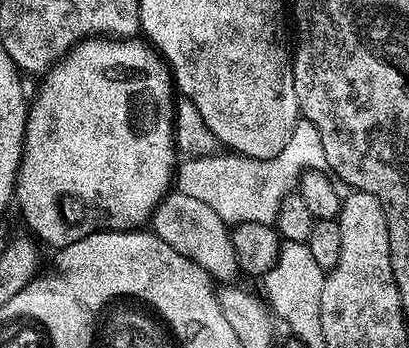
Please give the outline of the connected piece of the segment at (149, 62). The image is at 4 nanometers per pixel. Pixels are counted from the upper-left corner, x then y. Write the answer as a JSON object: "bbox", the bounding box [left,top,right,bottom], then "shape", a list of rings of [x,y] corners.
{"bbox":[16,37,176,249],"shape":[[[91,37],[79,41],[72,50],[62,56],[49,71],[45,72],[38,96],[33,96],[26,112],[26,136],[22,142],[22,164],[18,166],[16,207],[22,210],[22,219],[35,231],[43,244],[61,249],[94,235],[98,231],[132,231],[151,222],[154,210],[171,190],[176,179],[176,148],[174,146],[174,104],[176,88],[166,60],[149,42],[138,37]]]}

